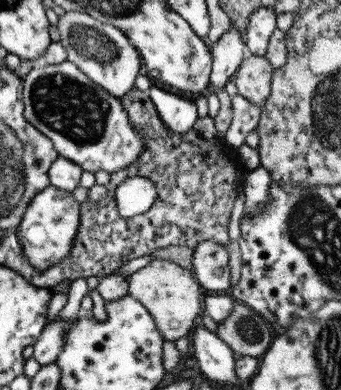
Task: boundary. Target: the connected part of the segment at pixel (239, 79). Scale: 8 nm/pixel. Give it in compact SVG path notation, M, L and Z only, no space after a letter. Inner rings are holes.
M247 53L234 80L238 94L262 108L271 94L273 72L266 56Z

